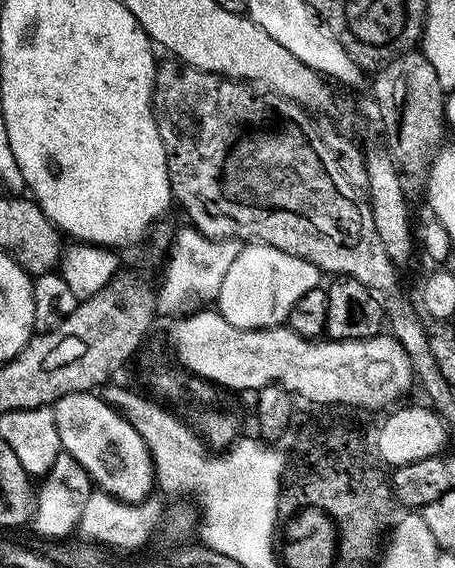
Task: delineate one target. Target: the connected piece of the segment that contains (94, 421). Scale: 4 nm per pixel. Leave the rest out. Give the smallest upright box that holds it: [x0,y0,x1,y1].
[51,391,155,503]

